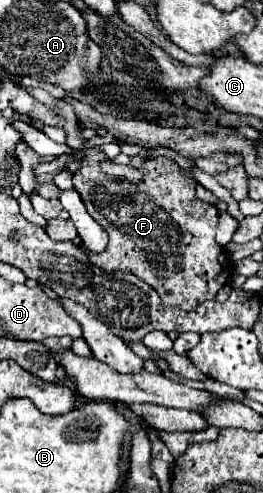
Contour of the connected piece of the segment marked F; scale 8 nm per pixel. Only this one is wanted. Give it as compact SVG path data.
M25 88L25 90L33 94L37 100L37 106L35 106L37 110L31 112L31 116L39 118L45 126L61 126L67 134L69 148L75 152L83 152L83 158L79 158L81 166L73 174L73 186L81 194L83 204L87 206L87 212L109 232L109 244L105 252L101 254L87 252L91 256L91 262L95 262L99 268L107 272L123 270L123 272L131 272L139 276L141 280L145 280L159 292L163 304L167 306L175 306L181 310L193 310L197 304L205 300L213 300L219 288L223 288L233 276L235 266L225 246L221 246L215 240L215 230L219 224L219 210L195 196L195 184L197 184L195 178L189 176L189 172L185 172L175 160L165 158L165 156L149 158L139 168L121 166L121 164L111 162L99 146L85 148L87 138L81 134L79 120L69 102L55 100L41 88Z

